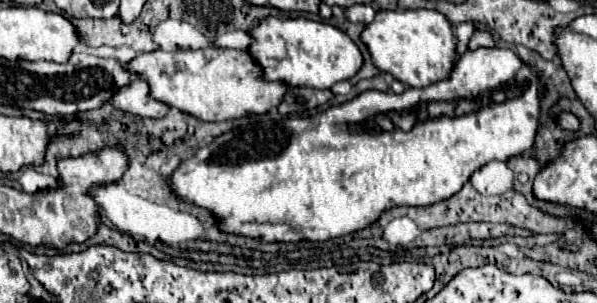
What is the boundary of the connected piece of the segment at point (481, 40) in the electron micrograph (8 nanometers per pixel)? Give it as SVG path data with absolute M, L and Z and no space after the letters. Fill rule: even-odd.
M475 30L471 40L469 40L469 50L475 50L479 46L495 46L491 34L487 30Z

